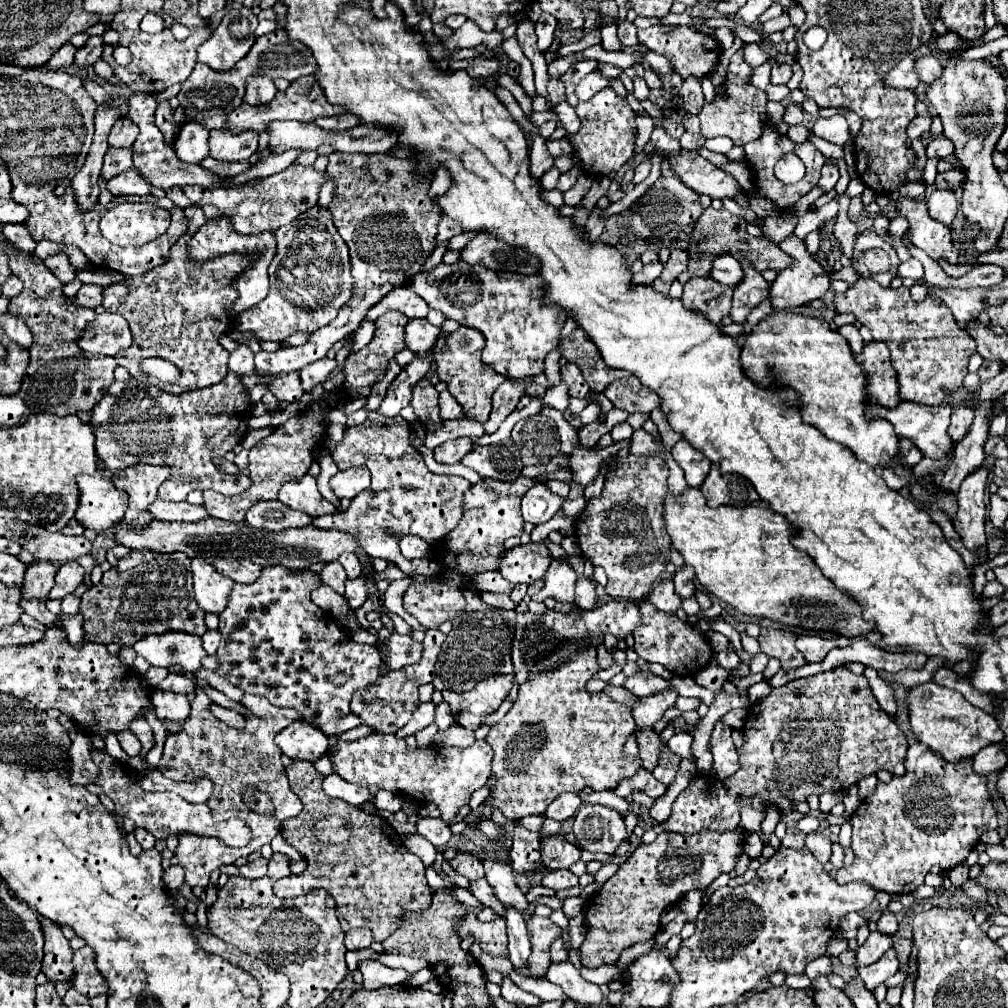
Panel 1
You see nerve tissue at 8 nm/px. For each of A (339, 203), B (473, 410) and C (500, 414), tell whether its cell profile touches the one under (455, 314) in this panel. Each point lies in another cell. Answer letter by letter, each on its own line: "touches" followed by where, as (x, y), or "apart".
A: touches (415, 277)
B: touches (482, 350)
C: touches (519, 378)

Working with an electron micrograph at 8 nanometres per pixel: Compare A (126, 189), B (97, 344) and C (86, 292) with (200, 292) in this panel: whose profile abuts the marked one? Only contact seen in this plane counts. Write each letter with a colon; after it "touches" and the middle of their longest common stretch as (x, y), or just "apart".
A: apart
B: touches (128, 327)
C: touches (102, 296)

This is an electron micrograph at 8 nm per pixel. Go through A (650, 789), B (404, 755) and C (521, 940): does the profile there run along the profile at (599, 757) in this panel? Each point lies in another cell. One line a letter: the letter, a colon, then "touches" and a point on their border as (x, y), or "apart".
A: touches (627, 778)
B: touches (492, 754)
C: apart

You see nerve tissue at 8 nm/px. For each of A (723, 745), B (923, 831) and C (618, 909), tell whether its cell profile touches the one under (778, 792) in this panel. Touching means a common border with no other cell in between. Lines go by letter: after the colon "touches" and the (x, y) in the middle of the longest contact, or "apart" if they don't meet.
A: touches (734, 772)
B: touches (904, 764)
C: touches (697, 832)

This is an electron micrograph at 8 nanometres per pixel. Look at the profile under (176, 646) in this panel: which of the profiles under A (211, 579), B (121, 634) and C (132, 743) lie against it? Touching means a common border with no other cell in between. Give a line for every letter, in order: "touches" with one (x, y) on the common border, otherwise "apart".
A: apart
B: touches (167, 631)
C: apart

